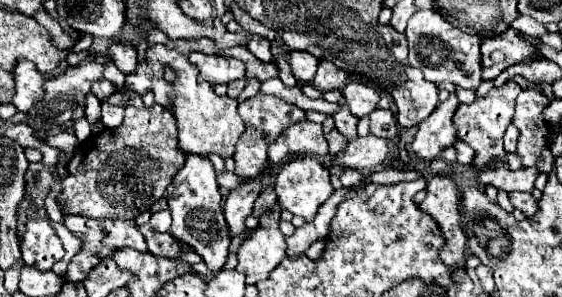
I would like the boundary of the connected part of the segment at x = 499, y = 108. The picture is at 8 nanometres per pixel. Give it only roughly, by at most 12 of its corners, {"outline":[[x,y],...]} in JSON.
{"outline":[[509,80],[459,104],[457,136],[475,150],[477,172],[509,168],[503,134],[521,86]]}

